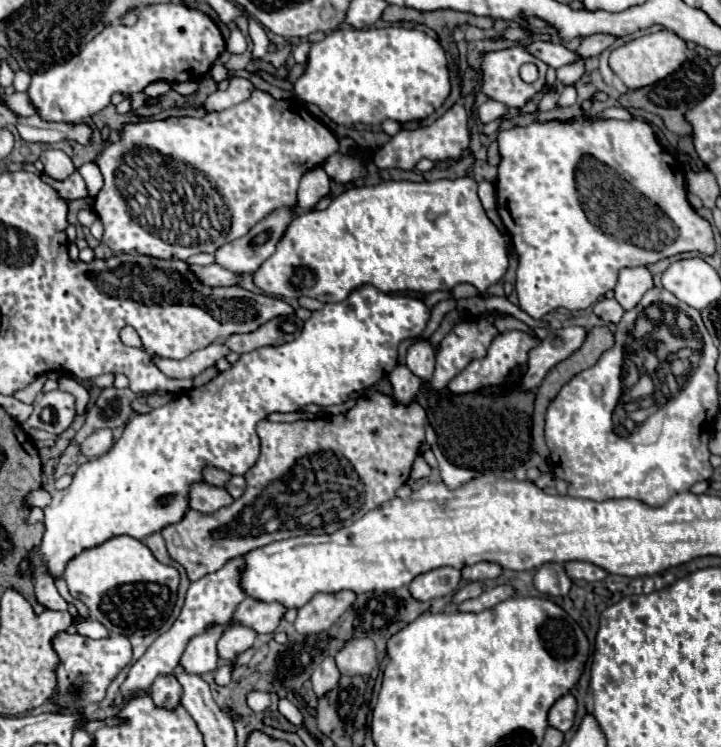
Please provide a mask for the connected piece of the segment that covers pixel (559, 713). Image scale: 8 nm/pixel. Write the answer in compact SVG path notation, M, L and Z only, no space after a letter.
M569 693L569 695L563 695L549 711L549 725L559 729L559 731L569 731L573 727L573 721L575 721L575 713L577 713L577 701L575 697Z

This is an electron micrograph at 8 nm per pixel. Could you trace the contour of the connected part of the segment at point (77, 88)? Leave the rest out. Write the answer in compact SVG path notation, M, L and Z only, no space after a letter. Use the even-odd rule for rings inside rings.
M179 3L147 5L133 27L107 25L77 57L45 73L35 73L29 97L45 121L75 123L105 109L115 93L129 97L153 81L201 81L223 51L223 35L205 13Z

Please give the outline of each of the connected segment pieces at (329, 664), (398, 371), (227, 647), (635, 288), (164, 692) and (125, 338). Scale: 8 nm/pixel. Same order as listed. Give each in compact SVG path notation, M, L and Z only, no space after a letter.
M325 657L325 661L313 671L311 675L311 683L313 683L313 691L317 697L323 697L327 691L331 691L337 681L339 681L339 669L335 665L333 657Z
M397 365L391 373L389 373L389 381L393 387L391 399L397 405L411 405L417 397L417 393L421 391L421 387L425 385L421 381L421 377L417 377L415 373L411 373L405 365Z
M235 625L229 631L225 631L223 637L219 639L219 643L217 643L219 657L225 659L227 663L233 663L235 657L245 653L247 649L251 649L255 645L255 641L257 641L257 633L253 629Z
M647 267L621 269L619 281L615 285L615 299L623 309L633 309L645 291L653 287L653 275Z
M173 675L157 677L151 685L151 697L161 707L175 707L181 699L181 685Z
M131 326L124 327L121 330L120 338L121 338L122 342L127 346L141 347L141 345L142 345L137 332Z

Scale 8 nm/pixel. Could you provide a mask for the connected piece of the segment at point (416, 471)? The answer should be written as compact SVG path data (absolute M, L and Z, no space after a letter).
M423 443L421 449L419 449L419 457L415 459L415 463L413 463L413 471L411 471L411 477L413 477L413 479L423 479L423 477L427 477L427 475L431 473L431 467L429 467L427 461L423 459L423 453L425 453L427 449L429 449L427 443Z

